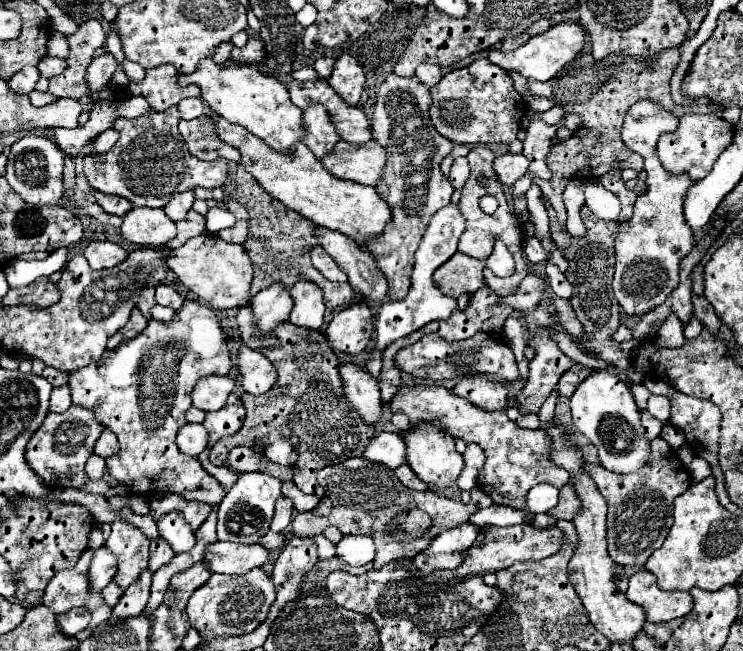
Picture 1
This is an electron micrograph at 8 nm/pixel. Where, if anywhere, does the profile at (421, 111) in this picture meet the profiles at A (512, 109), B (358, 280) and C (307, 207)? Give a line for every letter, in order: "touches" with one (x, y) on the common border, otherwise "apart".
A: touches (434, 125)
B: touches (377, 268)
C: touches (390, 216)

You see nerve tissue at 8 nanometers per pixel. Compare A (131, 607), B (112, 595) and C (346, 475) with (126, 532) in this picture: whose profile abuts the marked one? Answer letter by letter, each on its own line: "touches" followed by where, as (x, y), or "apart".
A: touches (136, 580)
B: touches (118, 585)
C: apart

